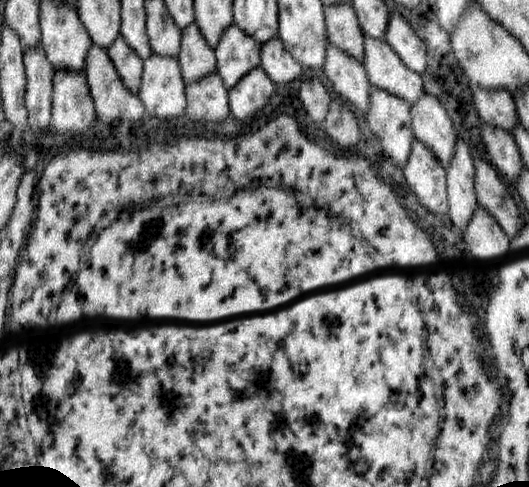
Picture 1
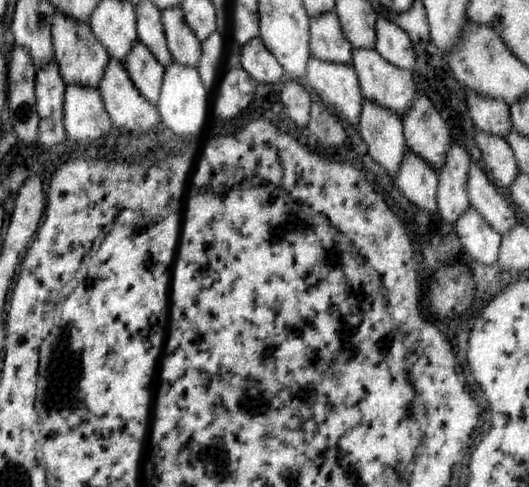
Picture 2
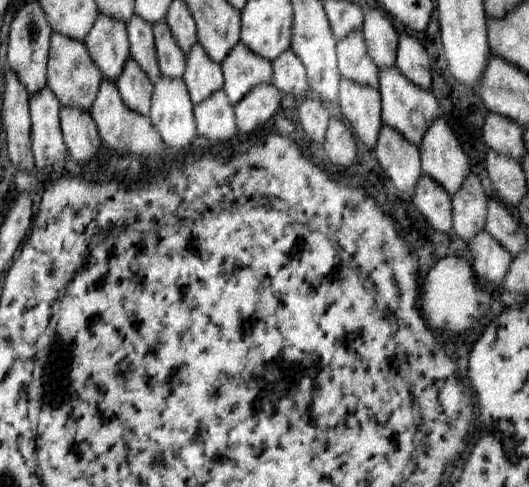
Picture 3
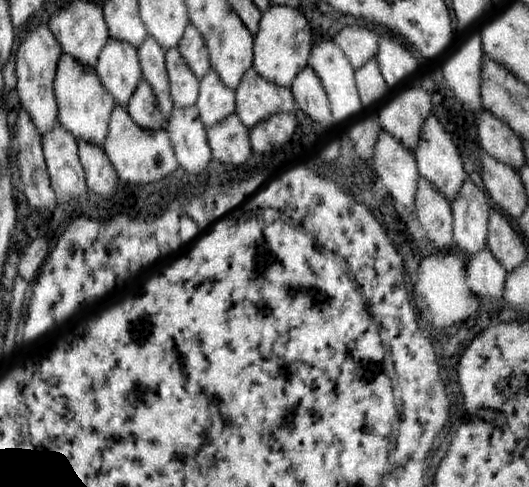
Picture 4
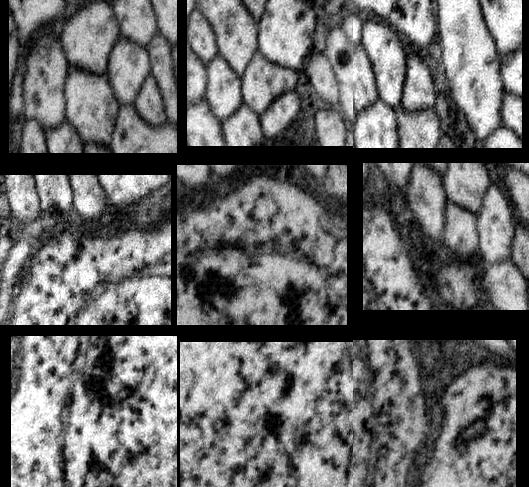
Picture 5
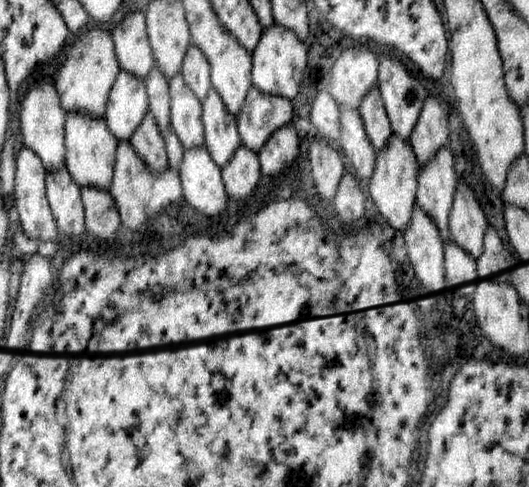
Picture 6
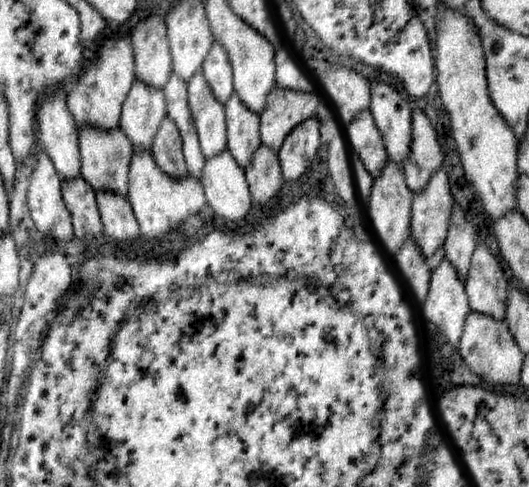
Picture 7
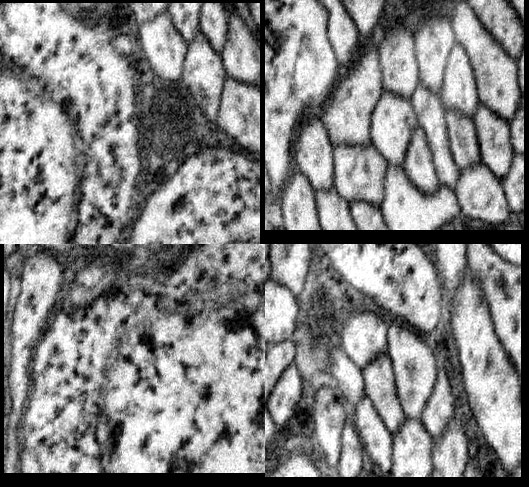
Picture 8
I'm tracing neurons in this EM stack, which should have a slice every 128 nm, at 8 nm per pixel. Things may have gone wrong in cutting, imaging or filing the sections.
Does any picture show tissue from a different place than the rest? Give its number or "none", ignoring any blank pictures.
none

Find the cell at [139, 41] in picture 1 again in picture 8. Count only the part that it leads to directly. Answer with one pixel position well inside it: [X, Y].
[432, 119]

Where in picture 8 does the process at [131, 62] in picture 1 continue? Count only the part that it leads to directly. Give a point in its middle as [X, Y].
[418, 166]

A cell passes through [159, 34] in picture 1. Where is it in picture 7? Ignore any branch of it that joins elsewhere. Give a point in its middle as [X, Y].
[208, 115]

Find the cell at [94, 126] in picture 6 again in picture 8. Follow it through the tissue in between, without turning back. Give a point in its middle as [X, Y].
[360, 171]

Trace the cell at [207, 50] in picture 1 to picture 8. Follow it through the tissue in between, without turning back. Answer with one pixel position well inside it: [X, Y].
[494, 134]

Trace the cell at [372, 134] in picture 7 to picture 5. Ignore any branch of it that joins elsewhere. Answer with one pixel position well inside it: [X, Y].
[363, 88]

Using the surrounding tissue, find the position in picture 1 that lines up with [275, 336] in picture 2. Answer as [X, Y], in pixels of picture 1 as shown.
[284, 323]

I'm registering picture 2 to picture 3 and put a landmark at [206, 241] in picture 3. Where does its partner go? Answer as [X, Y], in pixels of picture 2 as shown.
[192, 239]

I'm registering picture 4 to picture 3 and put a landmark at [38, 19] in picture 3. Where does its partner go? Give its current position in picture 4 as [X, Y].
[41, 23]

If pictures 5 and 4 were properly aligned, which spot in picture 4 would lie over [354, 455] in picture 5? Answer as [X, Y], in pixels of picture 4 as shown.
[361, 432]

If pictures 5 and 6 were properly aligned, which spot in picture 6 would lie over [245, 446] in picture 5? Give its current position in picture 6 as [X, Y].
[240, 419]

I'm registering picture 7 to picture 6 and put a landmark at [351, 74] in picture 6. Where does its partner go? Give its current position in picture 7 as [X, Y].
[331, 77]

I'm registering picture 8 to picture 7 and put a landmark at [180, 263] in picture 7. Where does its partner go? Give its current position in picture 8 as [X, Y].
[170, 254]

